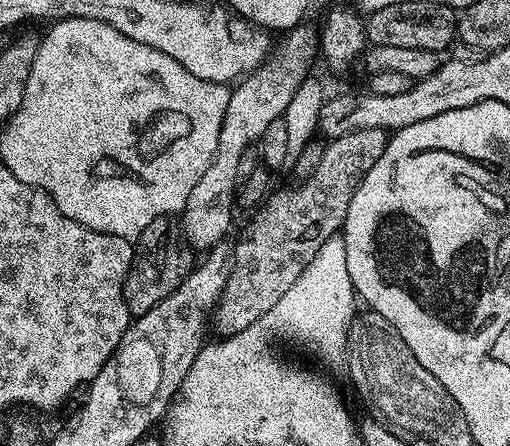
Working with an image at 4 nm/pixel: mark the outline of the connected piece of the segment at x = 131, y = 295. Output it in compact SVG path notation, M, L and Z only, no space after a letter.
M159 217L146 231L142 231L134 245L132 266L124 280L124 298L129 314L133 318L146 315L150 307L158 307L166 295L177 289L188 270L193 268L194 250L184 239L184 230L179 220L172 217Z

